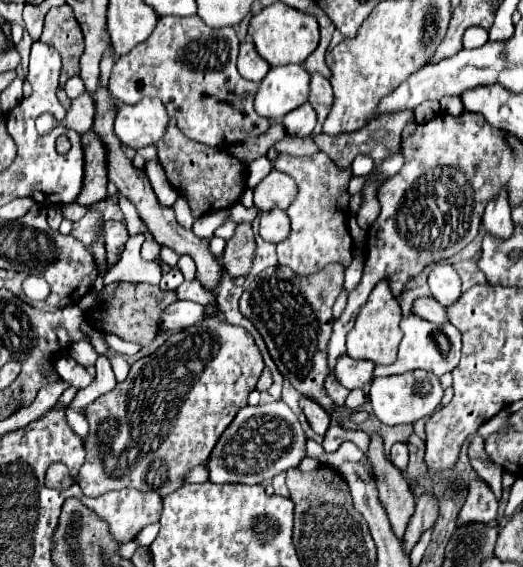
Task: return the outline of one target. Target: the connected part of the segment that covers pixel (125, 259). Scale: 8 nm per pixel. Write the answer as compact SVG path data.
M142 234L130 236L121 254L120 261L103 277L105 285L116 281L159 284L162 277L159 263L155 260L149 262L141 258L140 247L144 241L145 237Z

